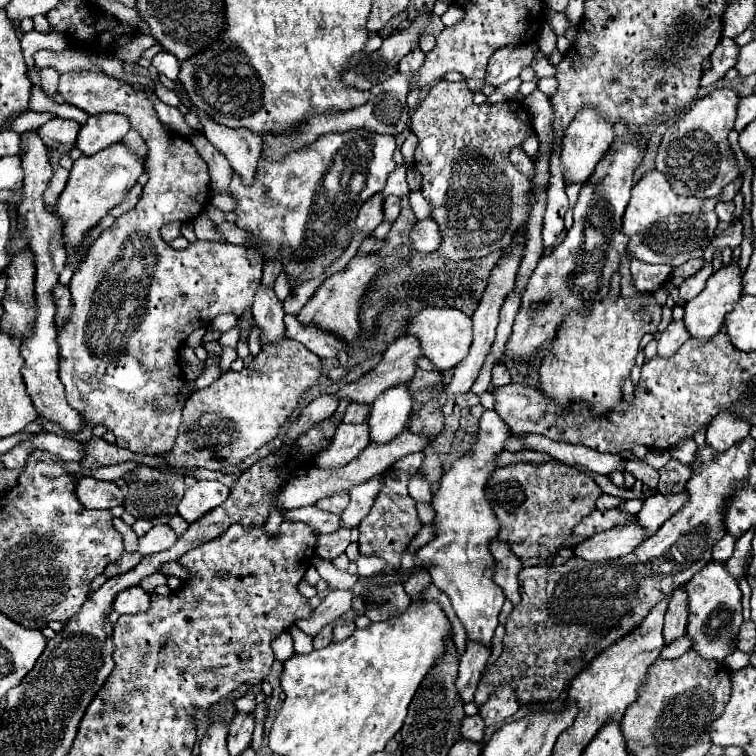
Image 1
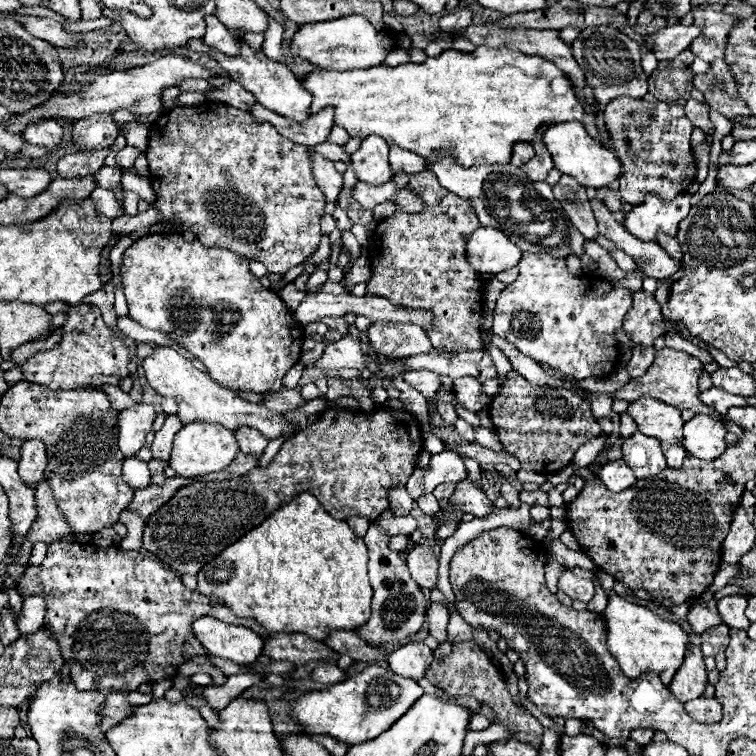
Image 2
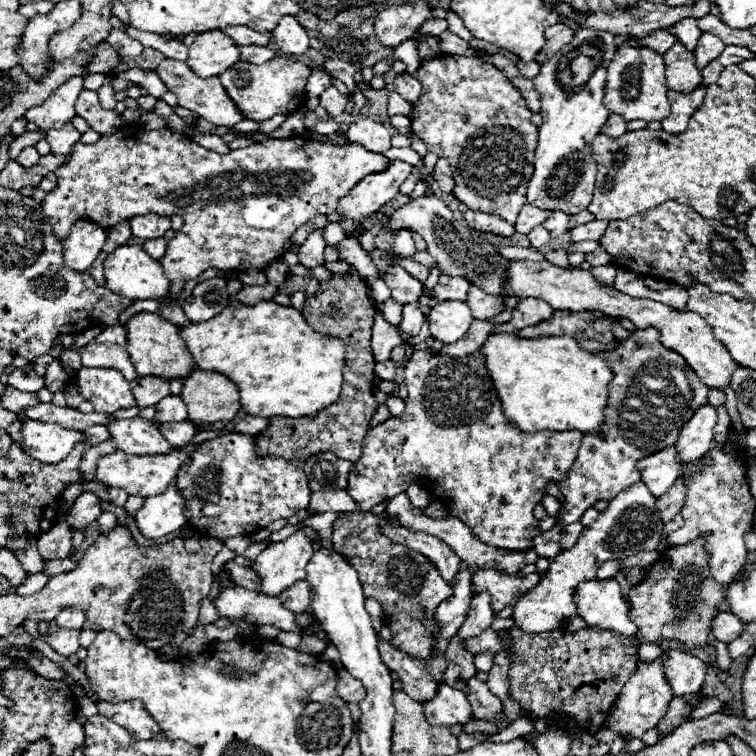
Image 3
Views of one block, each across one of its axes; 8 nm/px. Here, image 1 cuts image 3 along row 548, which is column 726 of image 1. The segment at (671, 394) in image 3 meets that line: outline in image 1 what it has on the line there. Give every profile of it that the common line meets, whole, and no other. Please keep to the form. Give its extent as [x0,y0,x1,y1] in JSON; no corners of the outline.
[714,534,736,562]

